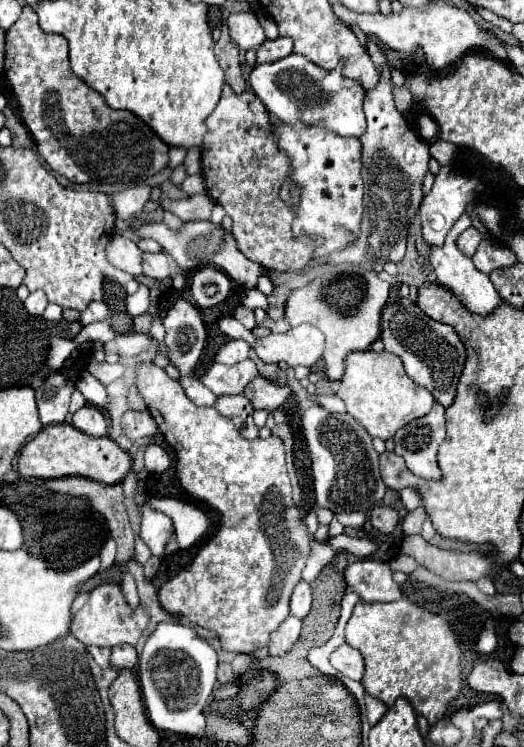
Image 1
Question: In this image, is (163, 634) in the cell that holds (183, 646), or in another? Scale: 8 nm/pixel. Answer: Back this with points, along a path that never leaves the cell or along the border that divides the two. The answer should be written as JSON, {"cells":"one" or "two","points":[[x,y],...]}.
{"cells":"one","points":[[173,636]]}

